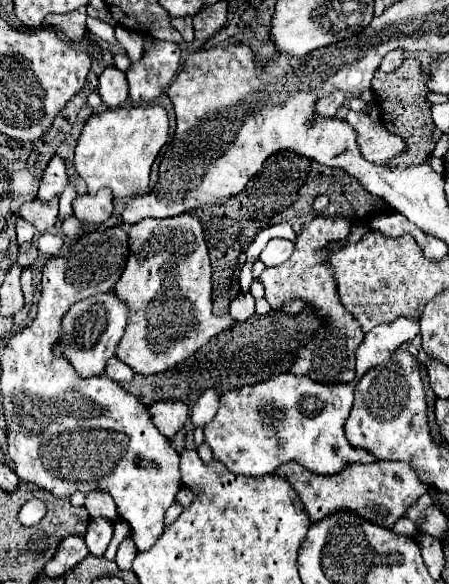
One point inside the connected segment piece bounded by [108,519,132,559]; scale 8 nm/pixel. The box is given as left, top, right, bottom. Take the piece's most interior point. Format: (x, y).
(123, 531)

